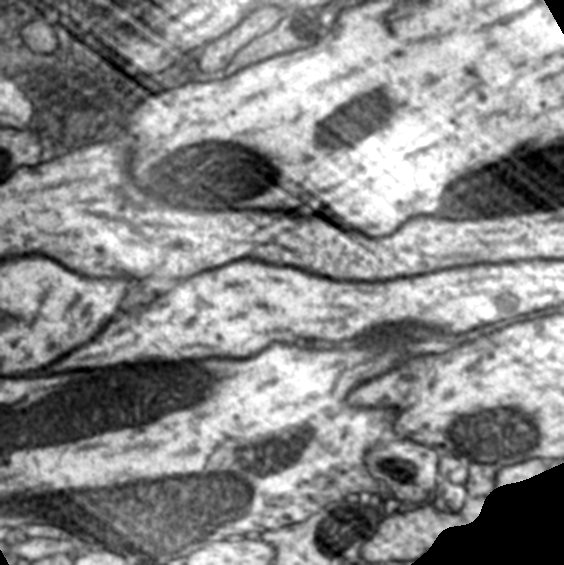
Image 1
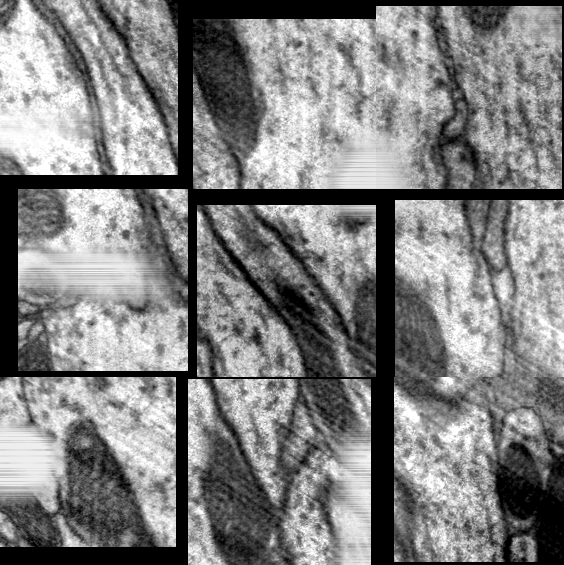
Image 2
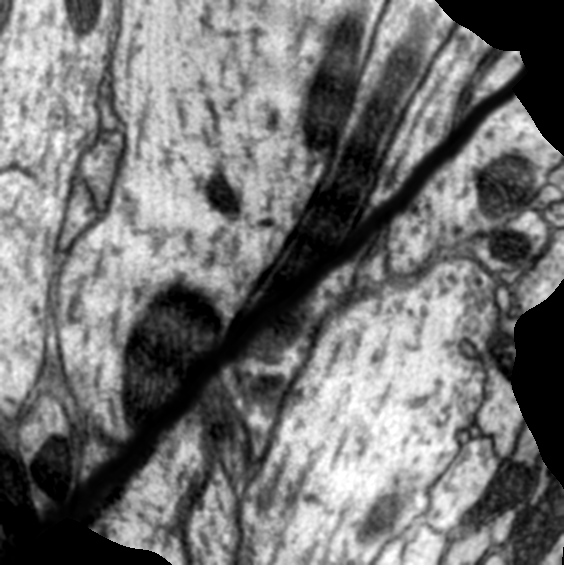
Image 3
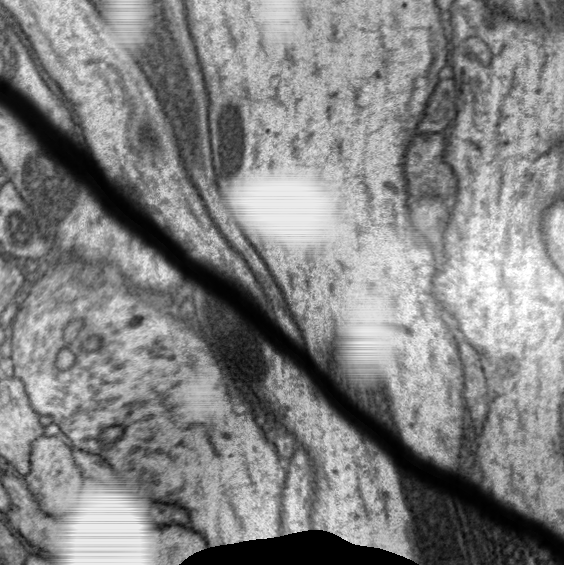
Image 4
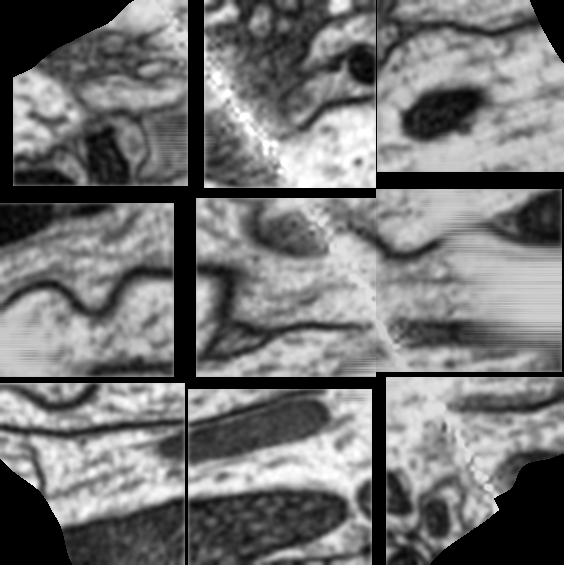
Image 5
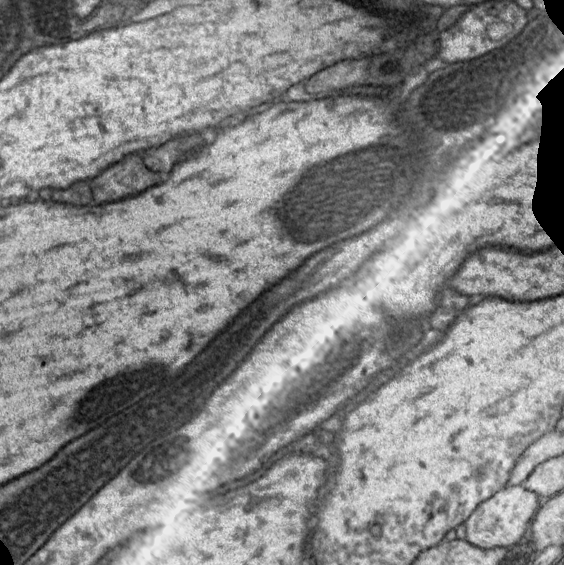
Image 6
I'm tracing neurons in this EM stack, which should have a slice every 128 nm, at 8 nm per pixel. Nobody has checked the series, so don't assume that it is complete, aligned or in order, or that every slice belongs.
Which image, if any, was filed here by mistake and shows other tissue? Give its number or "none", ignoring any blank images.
none

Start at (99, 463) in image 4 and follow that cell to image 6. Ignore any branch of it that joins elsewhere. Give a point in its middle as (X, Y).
(554, 444)

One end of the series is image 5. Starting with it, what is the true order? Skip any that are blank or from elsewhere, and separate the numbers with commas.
5, 1, 2, 3, 6, 4

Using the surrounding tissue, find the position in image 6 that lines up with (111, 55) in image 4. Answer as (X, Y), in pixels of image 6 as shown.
(79, 515)

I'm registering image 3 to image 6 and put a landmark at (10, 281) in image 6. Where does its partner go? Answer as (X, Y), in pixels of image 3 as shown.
(177, 59)

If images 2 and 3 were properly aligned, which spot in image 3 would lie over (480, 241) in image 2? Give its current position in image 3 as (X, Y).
(90, 210)

